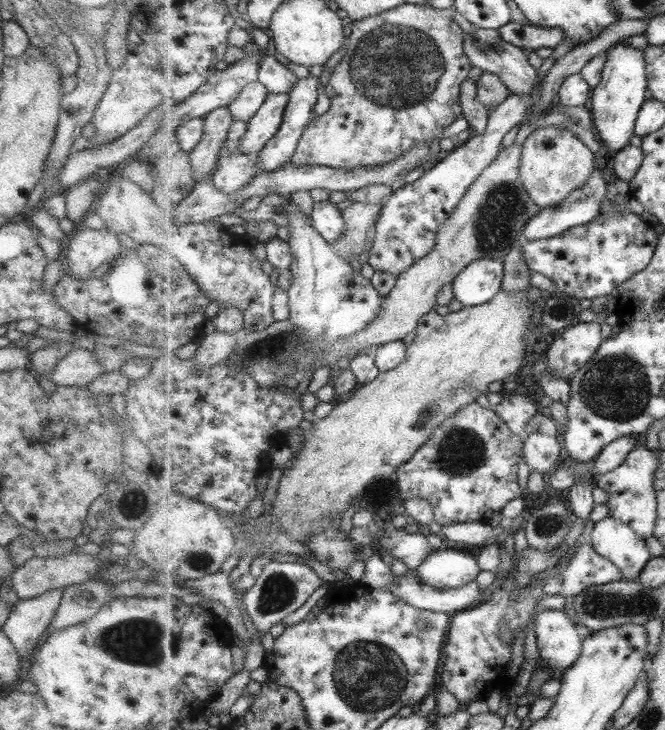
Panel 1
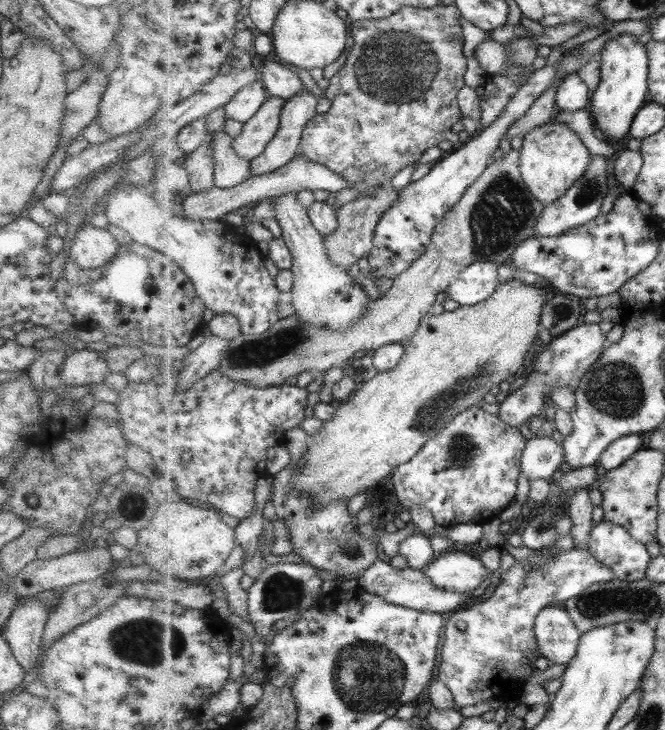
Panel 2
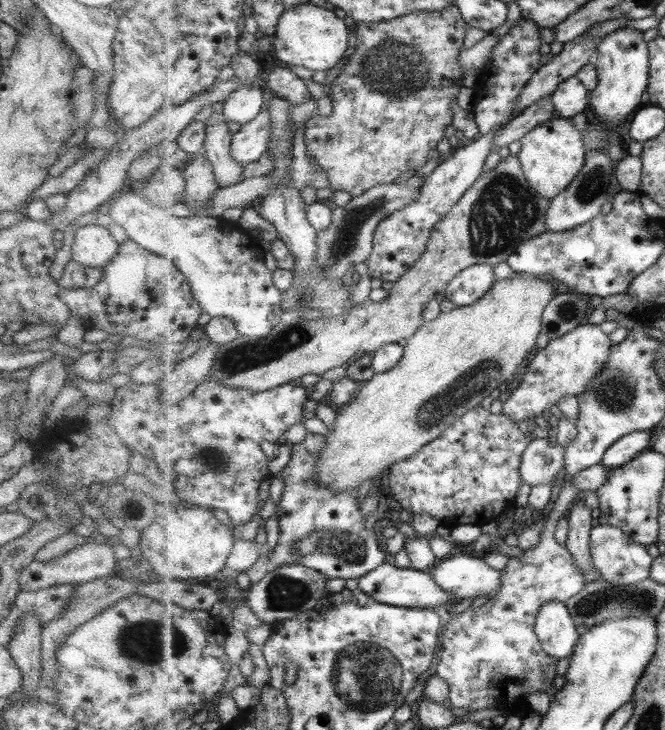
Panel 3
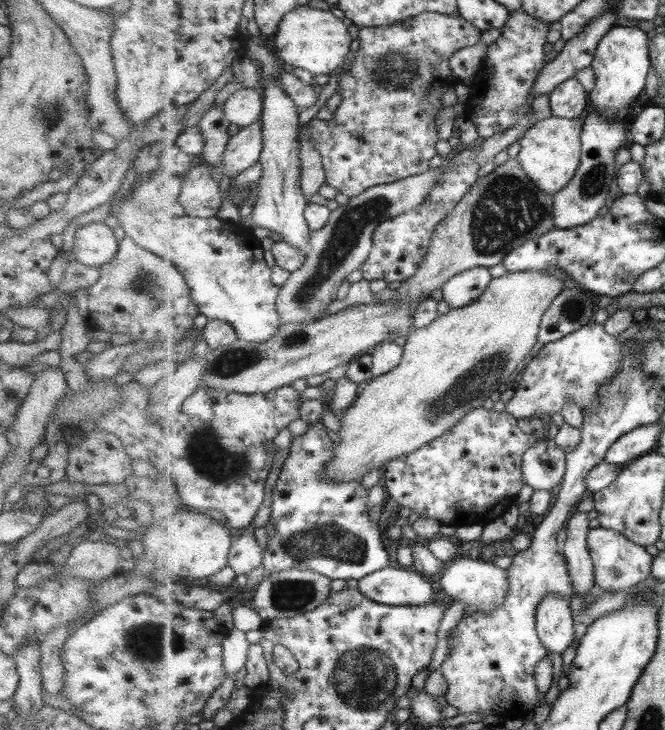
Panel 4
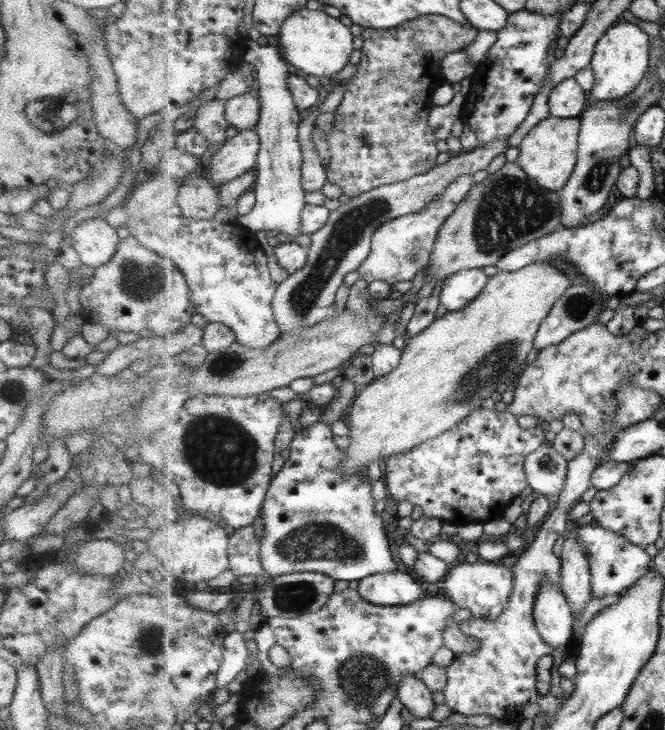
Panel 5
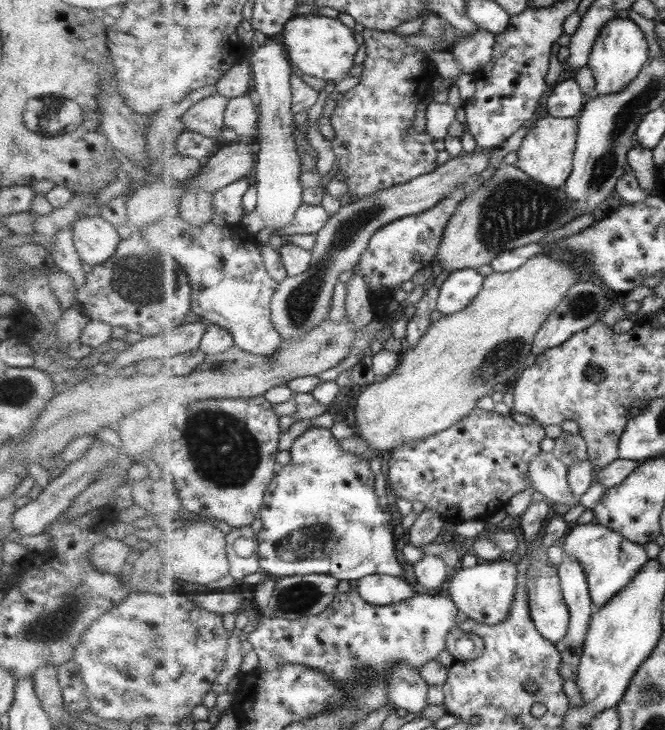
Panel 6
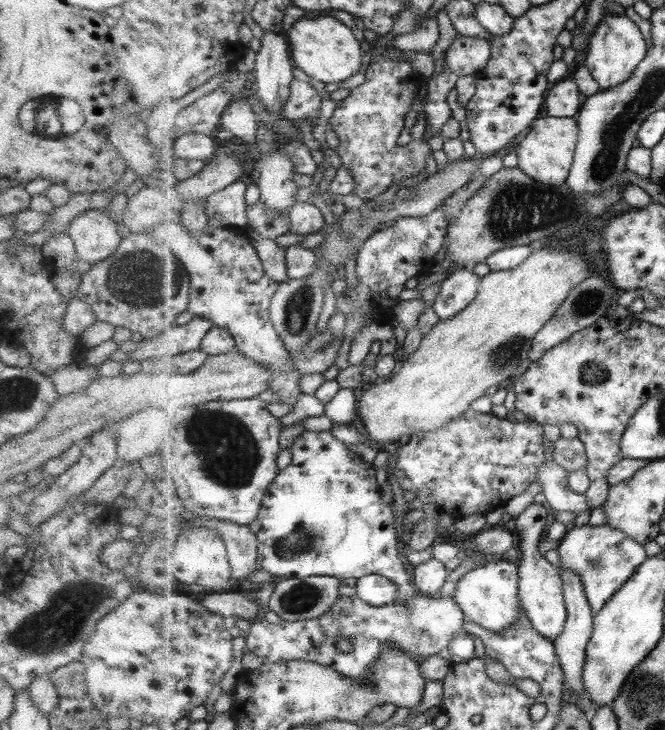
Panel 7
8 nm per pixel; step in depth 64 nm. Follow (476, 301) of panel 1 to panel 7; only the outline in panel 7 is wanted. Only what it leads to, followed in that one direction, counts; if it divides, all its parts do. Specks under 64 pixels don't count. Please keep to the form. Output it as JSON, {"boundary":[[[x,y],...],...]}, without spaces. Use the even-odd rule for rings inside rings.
{"boundary":[[[457,268],[442,283],[441,293],[432,302],[432,309],[441,320],[447,320],[465,310],[475,300],[481,276],[471,268]]]}

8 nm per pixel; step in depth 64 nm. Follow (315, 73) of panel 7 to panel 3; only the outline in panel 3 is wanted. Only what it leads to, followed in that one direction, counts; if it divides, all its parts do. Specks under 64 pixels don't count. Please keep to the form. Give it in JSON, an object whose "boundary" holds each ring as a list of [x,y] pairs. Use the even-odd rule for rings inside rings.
{"boundary":[[[311,3],[285,11],[279,20],[278,32],[271,39],[276,58],[287,65],[303,66],[313,72],[335,68],[349,48],[349,28],[343,19],[334,10]]]}

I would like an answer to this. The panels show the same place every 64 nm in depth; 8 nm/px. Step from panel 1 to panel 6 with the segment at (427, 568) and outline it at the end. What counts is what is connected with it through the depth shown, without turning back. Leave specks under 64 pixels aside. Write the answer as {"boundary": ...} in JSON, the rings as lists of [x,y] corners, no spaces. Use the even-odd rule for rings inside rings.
{"boundary":[[[507,557],[493,562],[479,561],[474,567],[458,569],[450,574],[445,591],[453,598],[460,611],[467,615],[467,618],[479,621],[479,623],[495,625],[503,623],[507,615],[511,615],[511,607],[515,604],[515,593],[517,593],[519,584],[519,566],[509,562]]]}

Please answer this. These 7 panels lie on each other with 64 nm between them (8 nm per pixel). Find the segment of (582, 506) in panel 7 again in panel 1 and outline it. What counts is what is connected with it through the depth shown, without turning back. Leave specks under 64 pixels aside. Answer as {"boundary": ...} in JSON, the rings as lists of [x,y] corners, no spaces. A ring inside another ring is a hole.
{"boundary":[[[536,430],[524,439],[524,457],[532,472],[537,471],[545,476],[553,474],[561,466],[563,452],[557,438],[539,434]]]}

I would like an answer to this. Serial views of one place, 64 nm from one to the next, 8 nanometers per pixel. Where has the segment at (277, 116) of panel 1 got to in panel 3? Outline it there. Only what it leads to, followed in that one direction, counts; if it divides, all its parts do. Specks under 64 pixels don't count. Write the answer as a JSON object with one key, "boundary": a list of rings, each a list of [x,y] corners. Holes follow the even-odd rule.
{"boundary":[[[263,109],[257,118],[241,126],[234,134],[231,155],[245,168],[248,164],[263,158],[271,142],[271,109]]]}

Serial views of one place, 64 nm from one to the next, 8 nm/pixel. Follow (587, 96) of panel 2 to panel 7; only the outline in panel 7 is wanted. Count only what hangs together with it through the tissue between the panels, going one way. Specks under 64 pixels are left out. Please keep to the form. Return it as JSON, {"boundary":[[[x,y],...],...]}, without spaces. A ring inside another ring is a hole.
{"boundary":[[[574,78],[559,80],[546,96],[546,112],[559,118],[577,117],[585,99]]]}

